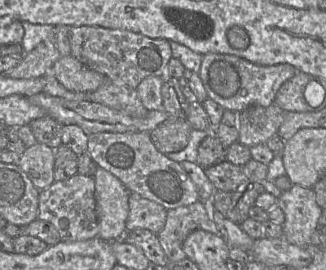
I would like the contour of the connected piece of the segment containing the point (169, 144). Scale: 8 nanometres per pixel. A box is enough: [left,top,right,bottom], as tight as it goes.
[150,117,192,155]

